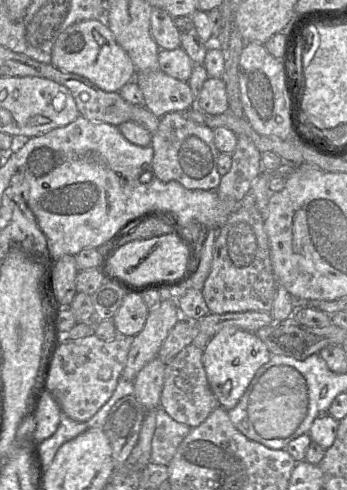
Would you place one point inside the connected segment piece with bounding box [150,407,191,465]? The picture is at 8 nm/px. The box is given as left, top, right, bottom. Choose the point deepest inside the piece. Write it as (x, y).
(168, 434)

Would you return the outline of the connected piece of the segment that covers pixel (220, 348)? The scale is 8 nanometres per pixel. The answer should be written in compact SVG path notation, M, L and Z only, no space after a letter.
M225 327L211 337L203 350L202 363L219 405L225 410L234 408L258 369L266 364L271 356L265 343L254 332Z

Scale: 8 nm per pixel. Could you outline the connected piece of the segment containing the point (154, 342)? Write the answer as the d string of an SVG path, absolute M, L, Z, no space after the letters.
M175 299L161 300L158 305L149 310L144 328L131 339L130 350L127 356L126 365L122 371L122 378L133 381L138 372L151 360L157 357L162 343L170 330L182 319Z

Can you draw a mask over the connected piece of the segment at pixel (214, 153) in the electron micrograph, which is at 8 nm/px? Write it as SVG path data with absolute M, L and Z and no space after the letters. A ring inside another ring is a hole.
M167 113L160 118L158 129L152 135L151 146L154 150L152 160L153 170L161 181L177 181L190 190L215 191L218 188L221 176L217 170L217 158L220 152L214 144L213 129L191 121L184 113Z

